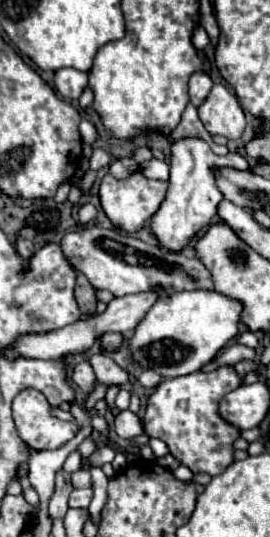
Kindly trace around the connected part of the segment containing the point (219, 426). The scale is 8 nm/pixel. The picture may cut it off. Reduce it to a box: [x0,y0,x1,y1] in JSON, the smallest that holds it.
[143,367,241,475]

